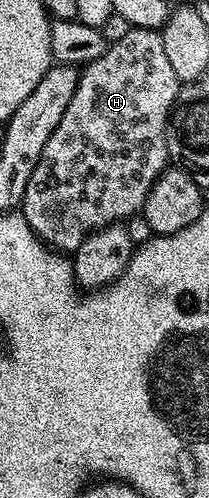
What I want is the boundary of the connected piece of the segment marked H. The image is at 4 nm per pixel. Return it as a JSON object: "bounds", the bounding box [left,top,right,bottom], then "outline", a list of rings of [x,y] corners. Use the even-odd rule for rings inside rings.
{"bounds":[20,26,179,254],"outline":[[[131,26],[124,38],[113,41],[102,56],[81,69],[76,94],[72,94],[64,118],[52,130],[52,138],[48,138],[40,162],[36,162],[32,178],[28,178],[20,205],[20,215],[43,244],[72,254],[96,230],[141,213],[152,186],[171,163],[166,129],[170,127],[170,113],[178,103],[179,91],[176,73],[164,51],[162,33],[153,28]]]}

